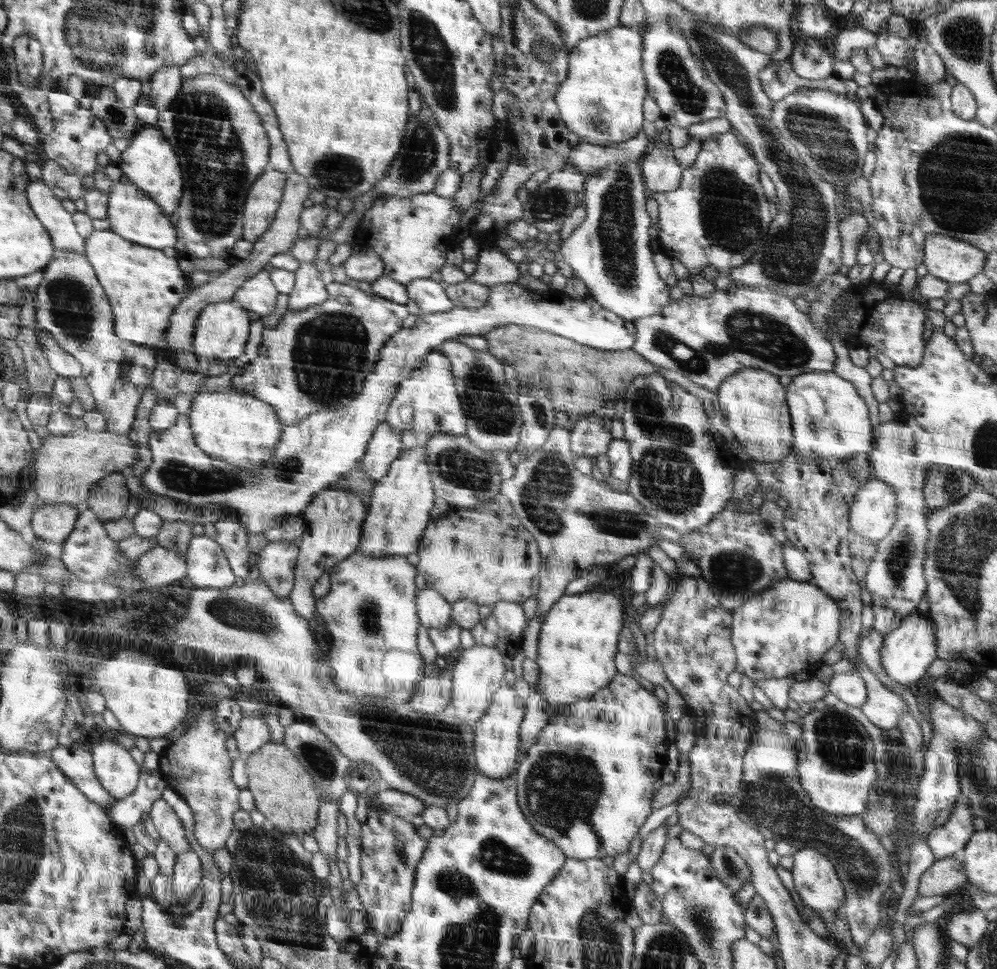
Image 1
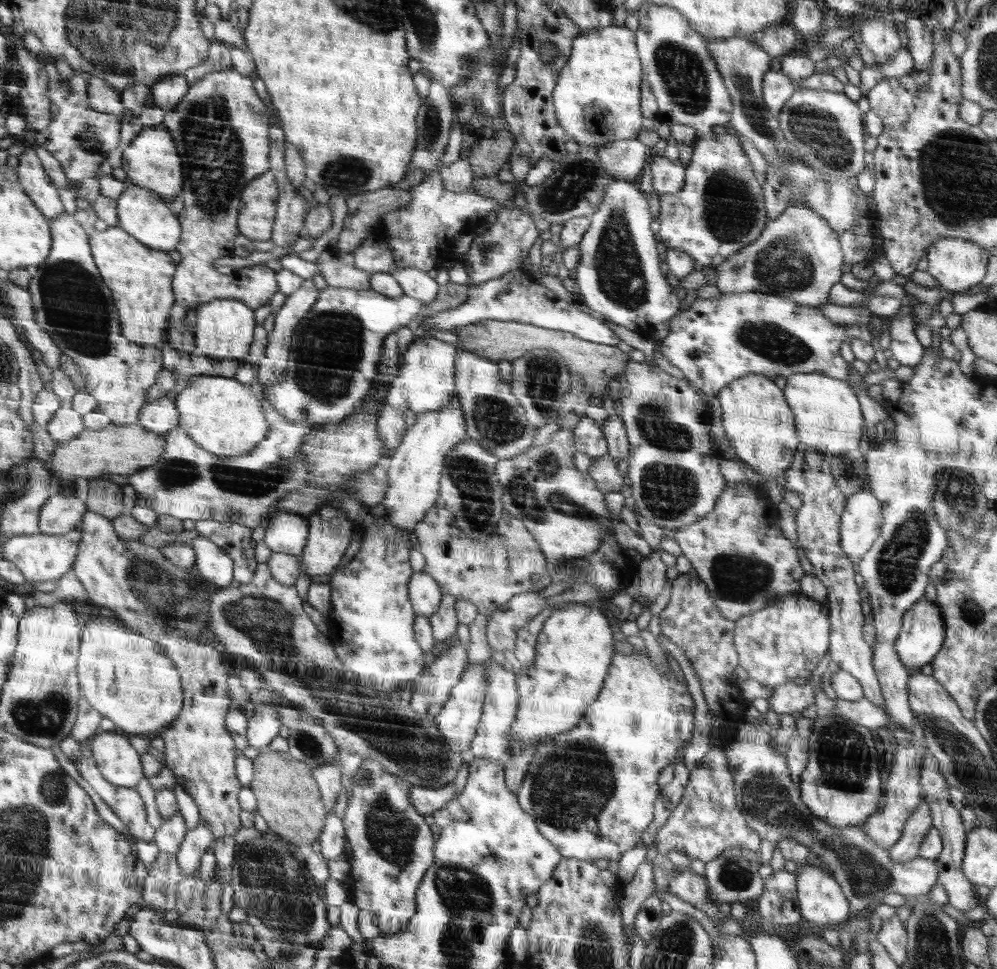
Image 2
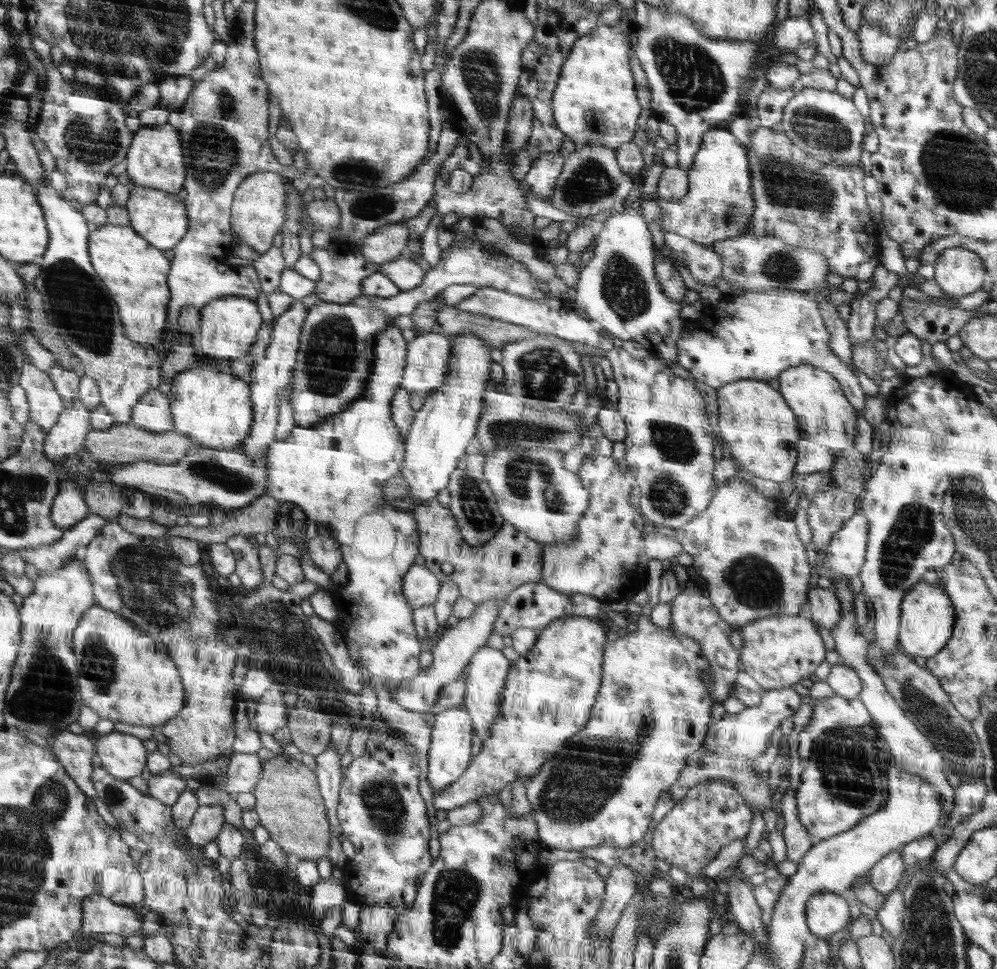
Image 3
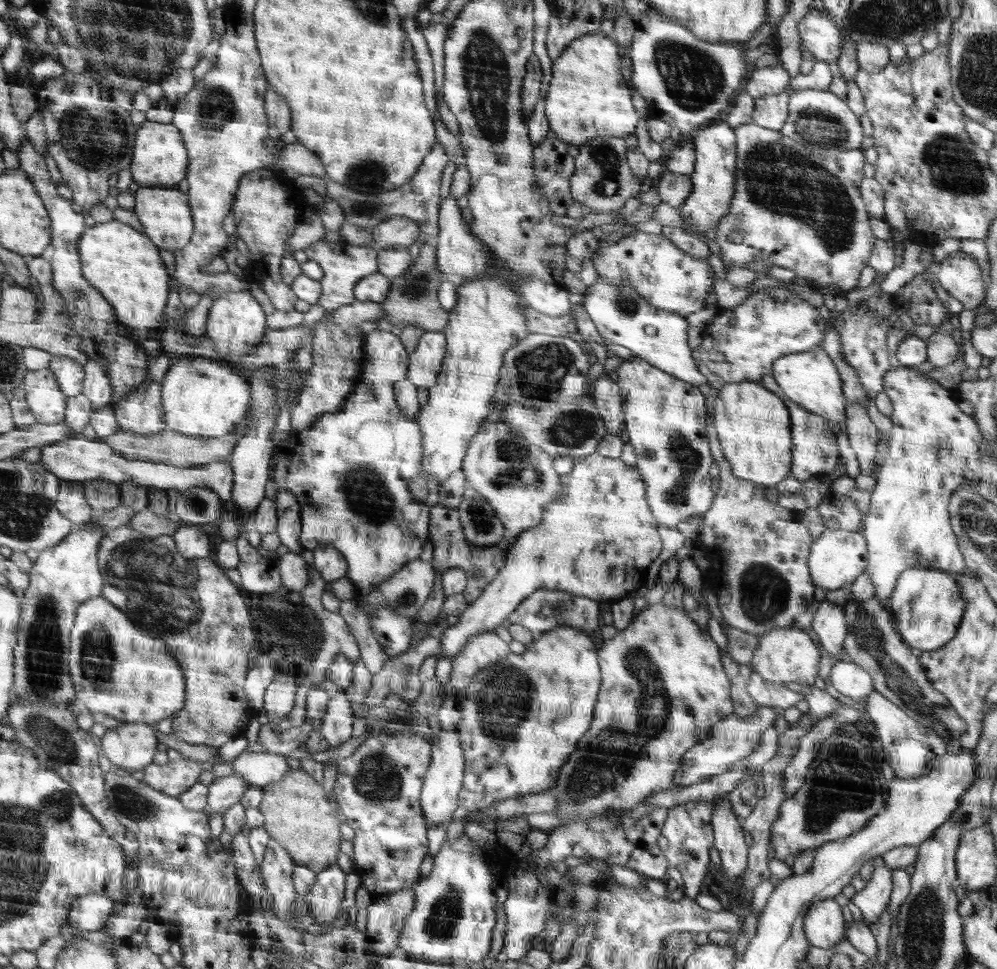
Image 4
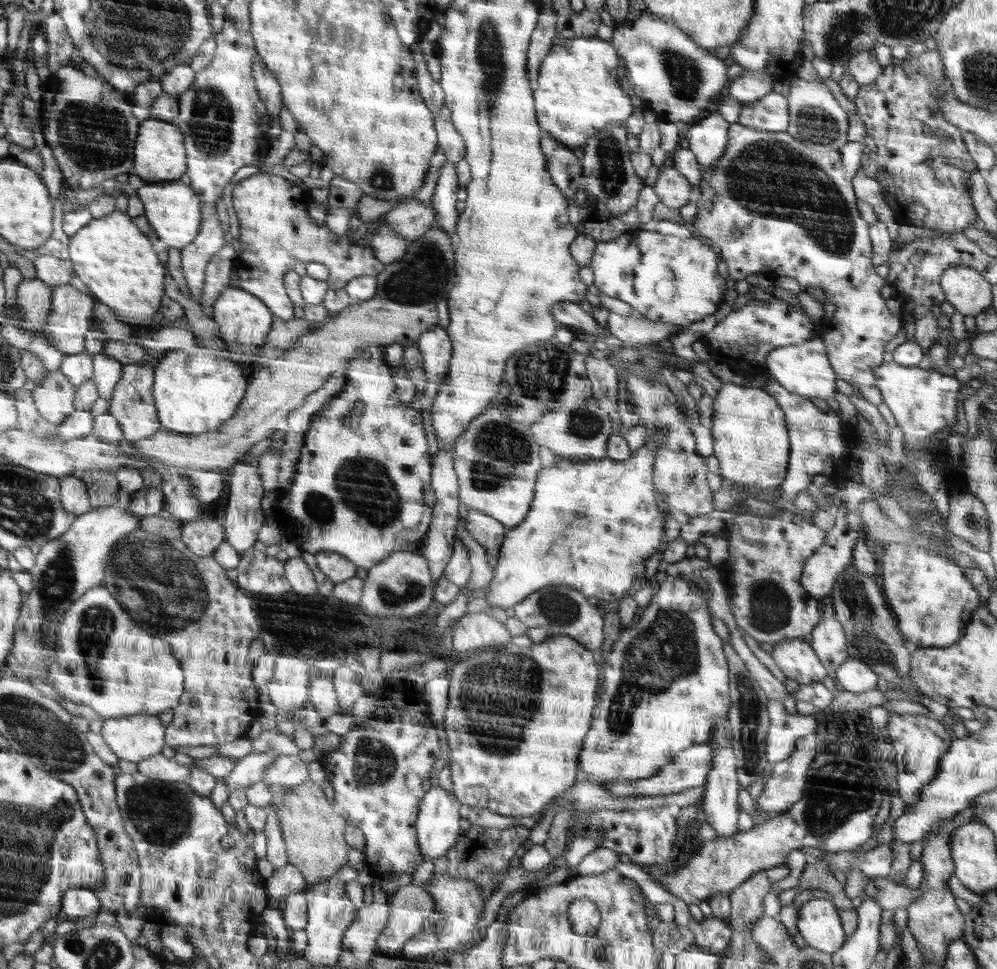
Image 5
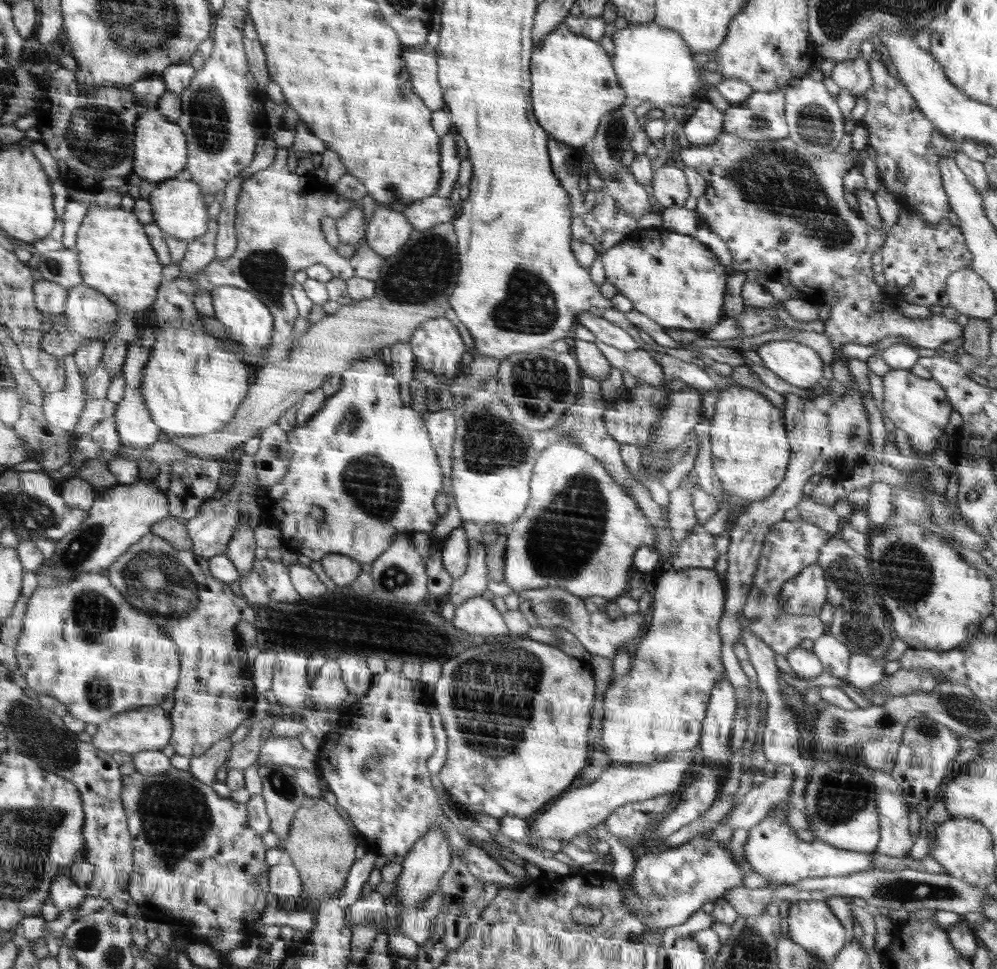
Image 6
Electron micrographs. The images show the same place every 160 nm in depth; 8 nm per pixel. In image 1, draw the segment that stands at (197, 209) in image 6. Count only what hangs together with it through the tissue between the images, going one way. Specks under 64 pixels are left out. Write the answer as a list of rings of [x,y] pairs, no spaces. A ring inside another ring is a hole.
[[[114,182],[108,196],[107,217],[111,224],[110,229],[116,234],[139,245],[160,250],[168,246],[174,247],[174,244],[177,244],[177,230],[174,230],[174,226],[170,224],[168,216],[164,216],[162,207],[135,184]]]

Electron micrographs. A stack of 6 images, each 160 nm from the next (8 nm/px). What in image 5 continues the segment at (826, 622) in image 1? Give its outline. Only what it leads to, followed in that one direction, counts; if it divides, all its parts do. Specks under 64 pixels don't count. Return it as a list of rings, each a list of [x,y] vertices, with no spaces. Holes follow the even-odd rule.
[[[801,639],[780,641],[770,653],[784,676],[809,685],[826,678],[827,670],[810,644]]]

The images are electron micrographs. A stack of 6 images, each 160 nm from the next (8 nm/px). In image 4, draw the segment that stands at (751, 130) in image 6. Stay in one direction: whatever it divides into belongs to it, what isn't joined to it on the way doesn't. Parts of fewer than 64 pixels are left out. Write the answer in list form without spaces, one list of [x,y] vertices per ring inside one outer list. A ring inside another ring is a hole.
[[[786,91],[755,99],[751,122],[770,130],[780,130],[788,118],[789,94]]]

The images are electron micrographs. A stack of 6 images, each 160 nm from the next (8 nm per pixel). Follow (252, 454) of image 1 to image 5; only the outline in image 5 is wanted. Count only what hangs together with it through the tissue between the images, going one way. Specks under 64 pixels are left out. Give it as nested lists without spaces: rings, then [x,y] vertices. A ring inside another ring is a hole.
[[[205,345],[174,349],[161,355],[154,369],[153,397],[162,428],[180,434],[213,433],[233,417],[249,393],[246,364],[223,359]]]

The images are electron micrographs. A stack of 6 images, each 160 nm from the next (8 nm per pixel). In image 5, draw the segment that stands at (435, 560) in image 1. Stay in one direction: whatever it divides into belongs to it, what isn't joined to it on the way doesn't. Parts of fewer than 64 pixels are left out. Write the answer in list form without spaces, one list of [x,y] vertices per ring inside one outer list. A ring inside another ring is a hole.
[[[458,516],[458,527],[454,533],[455,541],[462,541],[466,550],[468,550],[468,562],[471,566],[471,577],[469,578],[469,587],[474,591],[485,587],[493,580],[493,569],[490,567],[489,552],[481,546],[477,540],[474,540]]]

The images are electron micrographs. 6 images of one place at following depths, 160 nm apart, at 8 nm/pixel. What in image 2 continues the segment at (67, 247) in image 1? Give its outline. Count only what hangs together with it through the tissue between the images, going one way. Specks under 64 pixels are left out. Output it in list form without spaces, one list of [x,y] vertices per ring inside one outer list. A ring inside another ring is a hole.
[[[33,146],[27,147],[24,154],[18,156],[17,175],[26,194],[36,203],[46,218],[53,221],[58,215],[66,213],[58,196],[58,189],[46,174]]]

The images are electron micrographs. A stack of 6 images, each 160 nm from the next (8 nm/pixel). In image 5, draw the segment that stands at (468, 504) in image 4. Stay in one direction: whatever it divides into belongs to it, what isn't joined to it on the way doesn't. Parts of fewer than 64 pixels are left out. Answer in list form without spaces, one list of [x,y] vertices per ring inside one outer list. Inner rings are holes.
[[[469,509],[468,524],[466,530],[470,536],[481,543],[481,546],[489,552],[490,567],[496,568],[501,555],[501,547],[505,542],[505,524],[476,509]]]

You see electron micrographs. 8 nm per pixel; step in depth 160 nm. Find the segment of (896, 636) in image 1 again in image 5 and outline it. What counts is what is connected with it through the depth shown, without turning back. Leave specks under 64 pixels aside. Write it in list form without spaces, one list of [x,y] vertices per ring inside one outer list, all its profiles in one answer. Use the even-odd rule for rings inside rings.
[[[888,541],[880,560],[879,581],[883,595],[894,614],[899,632],[918,647],[948,647],[962,639],[972,613],[981,605],[980,592],[964,577],[964,570],[947,557],[918,546],[902,546]]]

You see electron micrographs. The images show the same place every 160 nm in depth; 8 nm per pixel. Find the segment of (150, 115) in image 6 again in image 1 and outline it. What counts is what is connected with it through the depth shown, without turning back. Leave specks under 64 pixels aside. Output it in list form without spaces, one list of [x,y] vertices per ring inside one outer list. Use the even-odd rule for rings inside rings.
[[[147,125],[137,131],[129,143],[116,164],[130,183],[145,191],[146,195],[157,202],[166,214],[172,214],[181,204],[182,182],[184,182],[178,156],[174,154],[172,146],[164,140],[164,136],[156,126]]]

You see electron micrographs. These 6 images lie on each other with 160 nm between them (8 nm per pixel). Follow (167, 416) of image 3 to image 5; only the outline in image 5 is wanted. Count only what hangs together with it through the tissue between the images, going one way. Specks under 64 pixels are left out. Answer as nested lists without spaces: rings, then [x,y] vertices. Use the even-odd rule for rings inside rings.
[[[132,363],[123,365],[120,380],[116,383],[108,412],[117,420],[123,432],[123,438],[130,442],[150,438],[162,429],[157,417],[153,397],[154,367],[150,363]]]

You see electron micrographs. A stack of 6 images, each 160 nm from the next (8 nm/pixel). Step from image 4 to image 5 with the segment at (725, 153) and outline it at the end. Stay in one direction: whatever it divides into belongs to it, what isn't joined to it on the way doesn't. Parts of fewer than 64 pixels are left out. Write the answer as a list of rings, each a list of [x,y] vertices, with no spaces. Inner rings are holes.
[[[715,109],[710,111],[702,122],[694,123],[688,133],[689,150],[697,155],[697,161],[704,169],[717,165],[728,144],[727,120]]]

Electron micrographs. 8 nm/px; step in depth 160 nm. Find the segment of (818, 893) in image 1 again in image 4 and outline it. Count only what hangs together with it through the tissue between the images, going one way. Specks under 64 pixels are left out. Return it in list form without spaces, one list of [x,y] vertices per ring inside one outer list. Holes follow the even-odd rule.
[[[833,898],[814,902],[803,921],[805,937],[812,946],[831,949],[845,938],[846,922]]]

